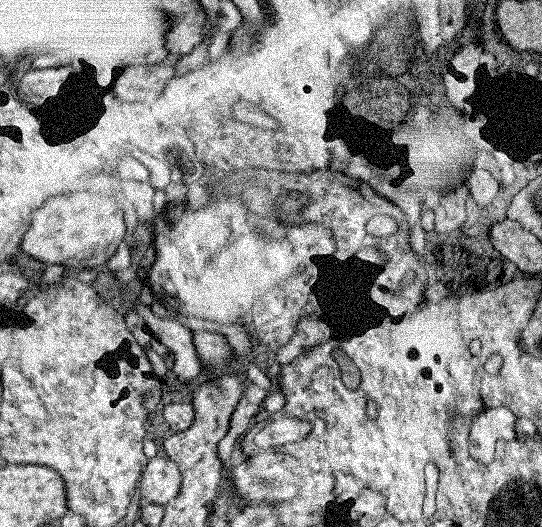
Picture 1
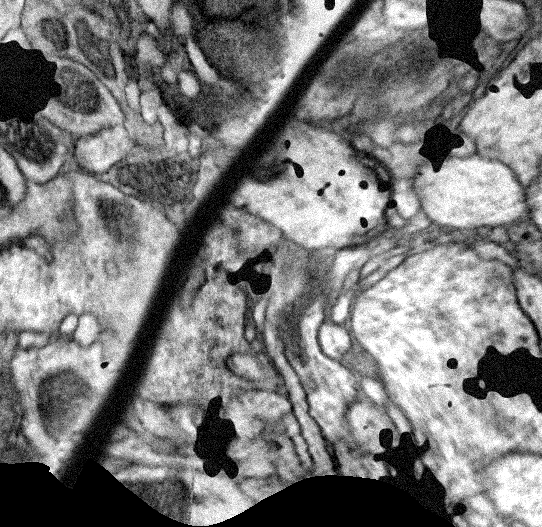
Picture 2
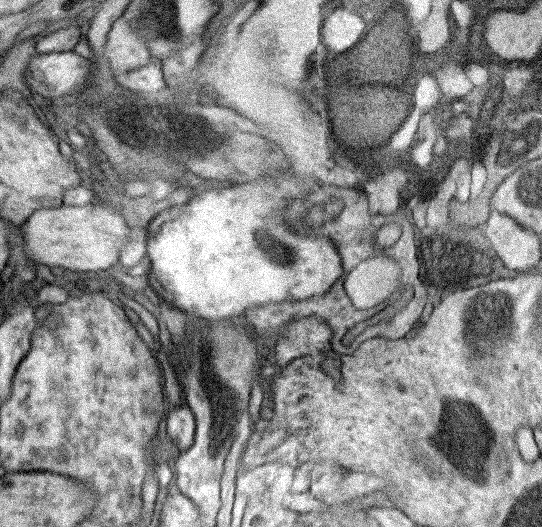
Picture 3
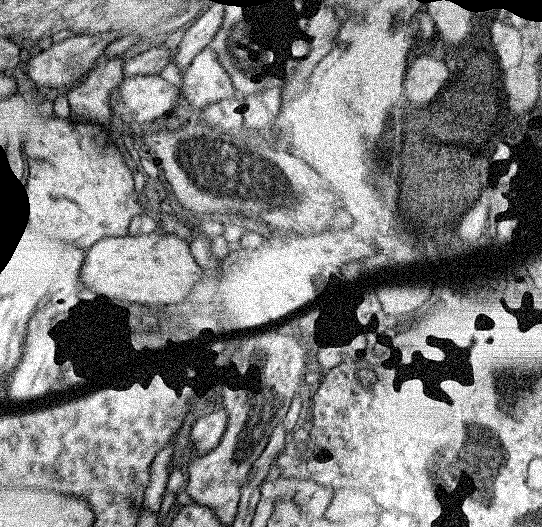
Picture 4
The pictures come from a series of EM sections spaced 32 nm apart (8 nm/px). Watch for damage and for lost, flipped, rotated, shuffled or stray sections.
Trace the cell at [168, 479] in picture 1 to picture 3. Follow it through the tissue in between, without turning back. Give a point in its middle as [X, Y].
[180, 518]

